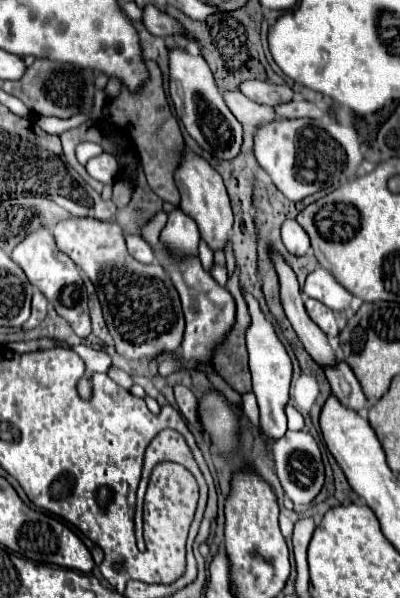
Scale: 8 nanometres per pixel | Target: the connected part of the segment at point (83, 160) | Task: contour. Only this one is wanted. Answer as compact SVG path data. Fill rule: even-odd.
M83 142L77 146L77 160L79 164L87 164L89 158L93 156L99 156L103 152L103 148L99 144L93 144L93 142Z

